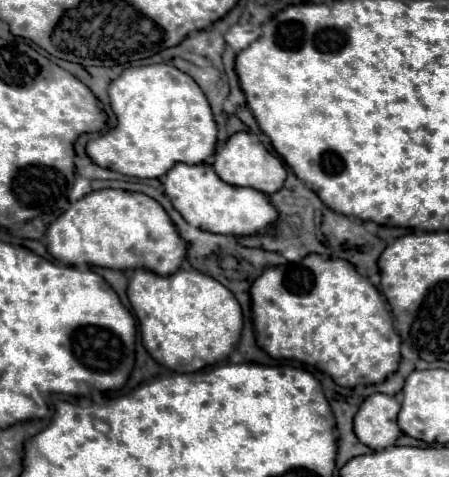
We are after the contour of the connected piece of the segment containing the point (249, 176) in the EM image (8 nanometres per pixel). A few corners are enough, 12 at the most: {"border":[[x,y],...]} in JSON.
{"border":[[236,132],[216,154],[226,184],[274,194],[286,180],[276,156],[250,132]]}

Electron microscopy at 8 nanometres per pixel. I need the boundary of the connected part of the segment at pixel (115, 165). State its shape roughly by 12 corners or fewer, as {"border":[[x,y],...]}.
{"border":[[168,64],[126,68],[94,164],[162,178],[202,164],[216,122]]}

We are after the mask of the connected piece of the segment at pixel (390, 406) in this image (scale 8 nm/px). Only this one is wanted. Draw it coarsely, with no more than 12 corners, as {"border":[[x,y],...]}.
{"border":[[368,396],[354,416],[358,440],[372,450],[394,446],[400,402]]}

